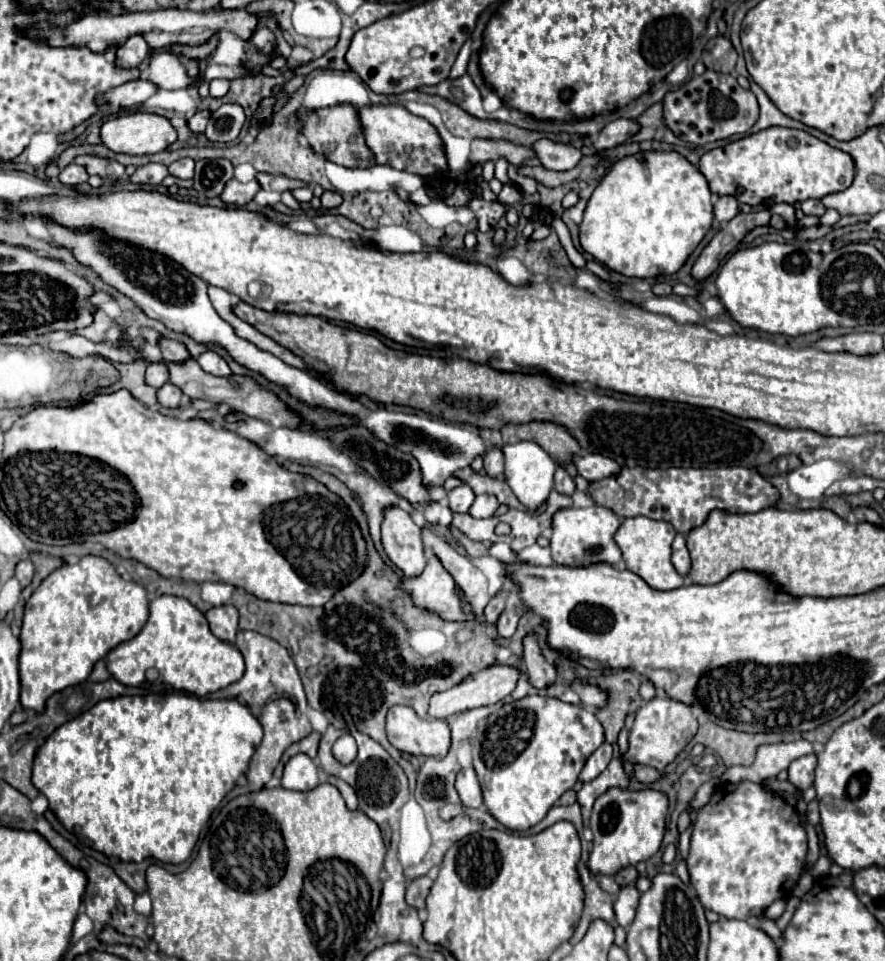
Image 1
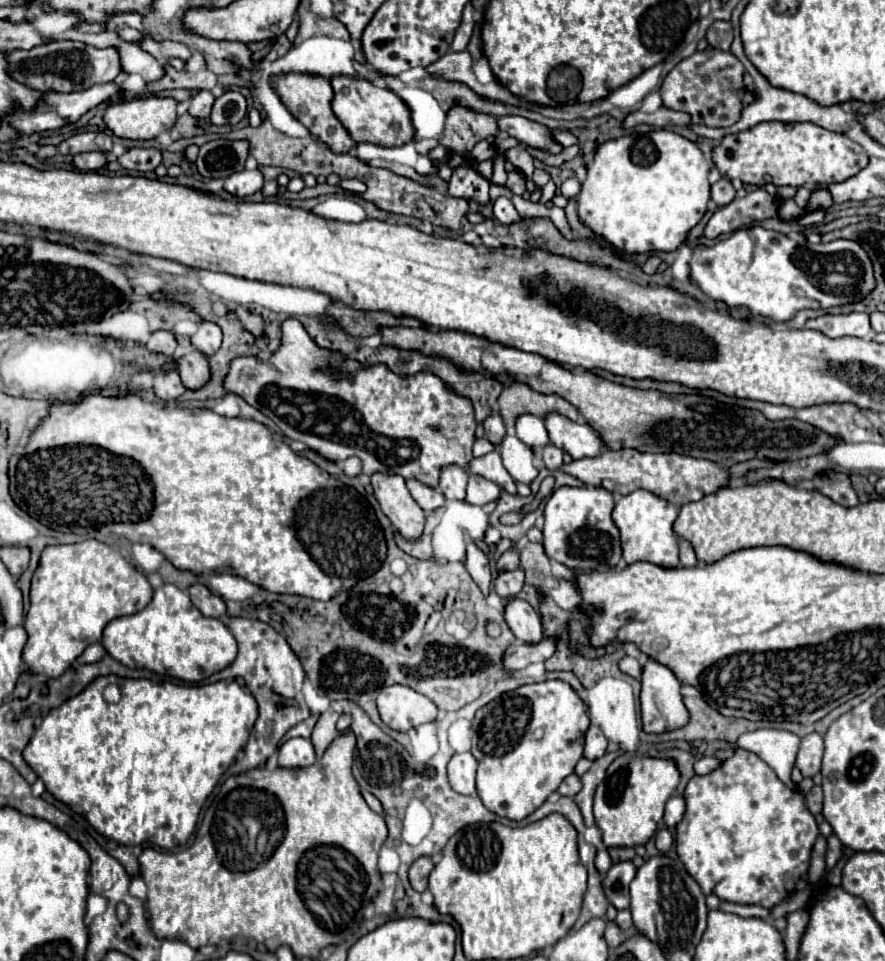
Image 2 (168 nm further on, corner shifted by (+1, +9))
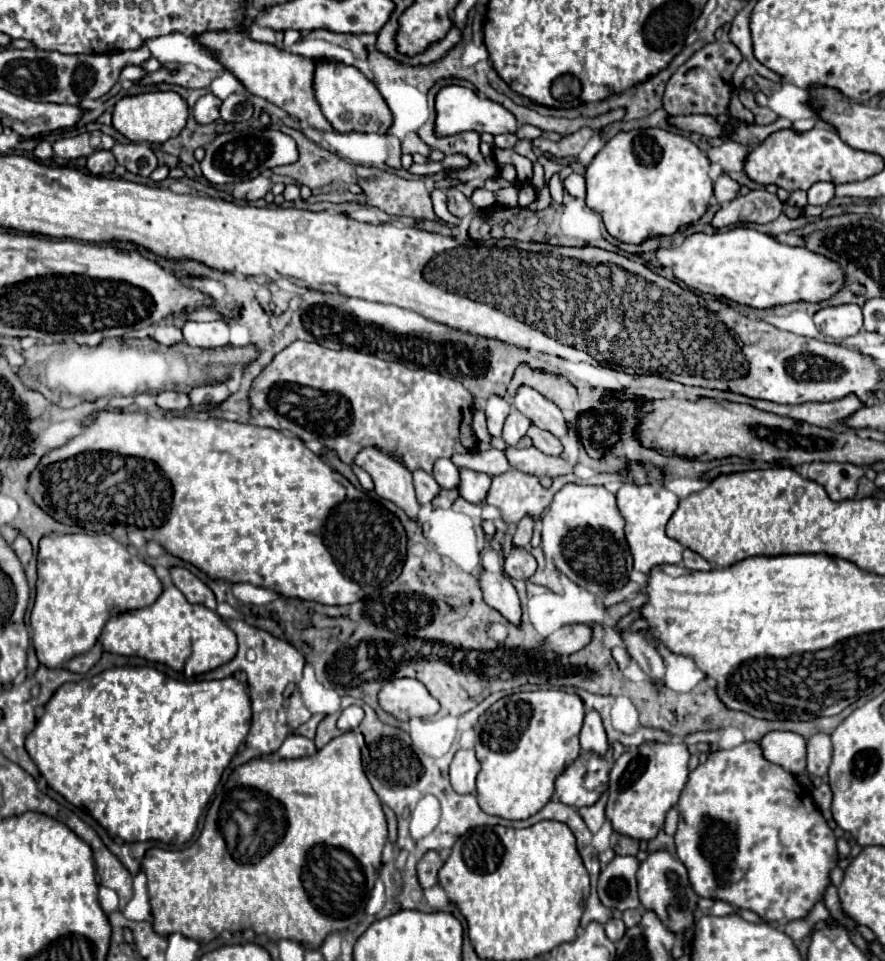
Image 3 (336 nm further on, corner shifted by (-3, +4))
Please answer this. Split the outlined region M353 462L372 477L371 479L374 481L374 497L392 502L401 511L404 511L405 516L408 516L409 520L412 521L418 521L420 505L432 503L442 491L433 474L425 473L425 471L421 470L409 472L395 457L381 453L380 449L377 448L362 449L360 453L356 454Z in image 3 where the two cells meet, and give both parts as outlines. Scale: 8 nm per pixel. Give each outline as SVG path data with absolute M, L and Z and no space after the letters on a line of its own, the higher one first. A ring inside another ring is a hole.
M364 448L353 462L372 477L376 499L392 502L409 520L418 521L421 504L416 499L412 472L400 461L381 453L380 449Z
M419 470L412 472L412 476L418 503L421 505L432 503L432 501L439 496L438 494L440 491L442 491L440 485L436 483L436 479L434 479L433 474Z

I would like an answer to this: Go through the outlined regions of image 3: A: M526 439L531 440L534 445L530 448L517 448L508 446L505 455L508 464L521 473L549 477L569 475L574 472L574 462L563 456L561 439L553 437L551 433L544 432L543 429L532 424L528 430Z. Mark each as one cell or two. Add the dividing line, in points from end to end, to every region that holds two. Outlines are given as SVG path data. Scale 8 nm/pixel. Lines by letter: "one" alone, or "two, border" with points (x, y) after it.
A: two, border (533, 446), (550, 456), (562, 455)

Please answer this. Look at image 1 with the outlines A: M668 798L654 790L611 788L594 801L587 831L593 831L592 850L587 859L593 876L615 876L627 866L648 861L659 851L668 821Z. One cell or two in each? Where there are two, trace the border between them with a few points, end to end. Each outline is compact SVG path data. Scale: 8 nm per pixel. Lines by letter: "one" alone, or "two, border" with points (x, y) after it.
A: one

